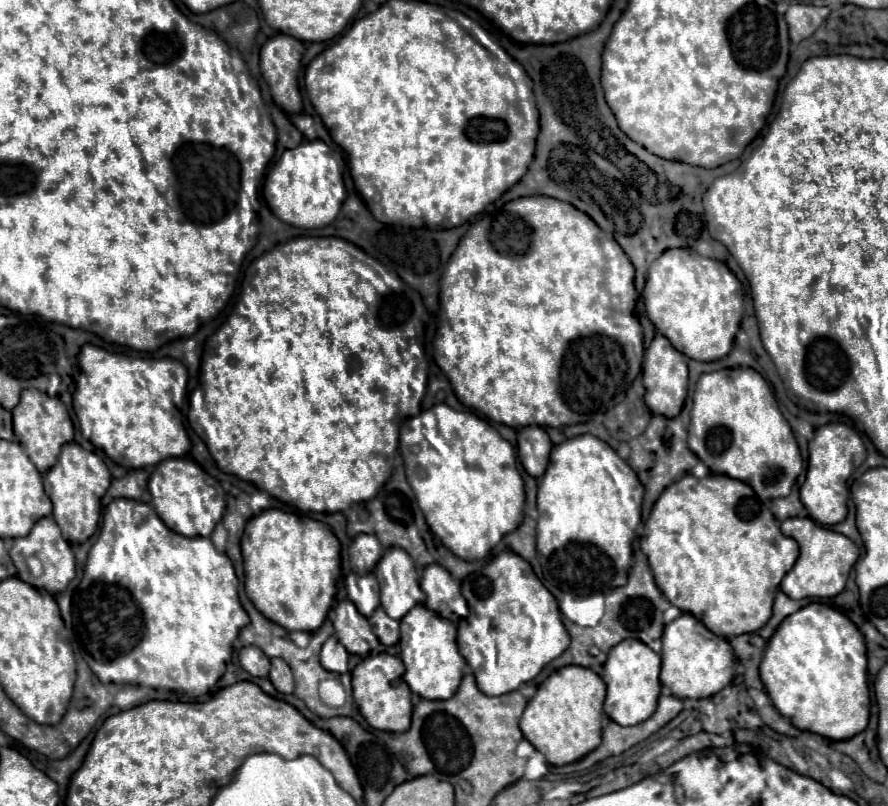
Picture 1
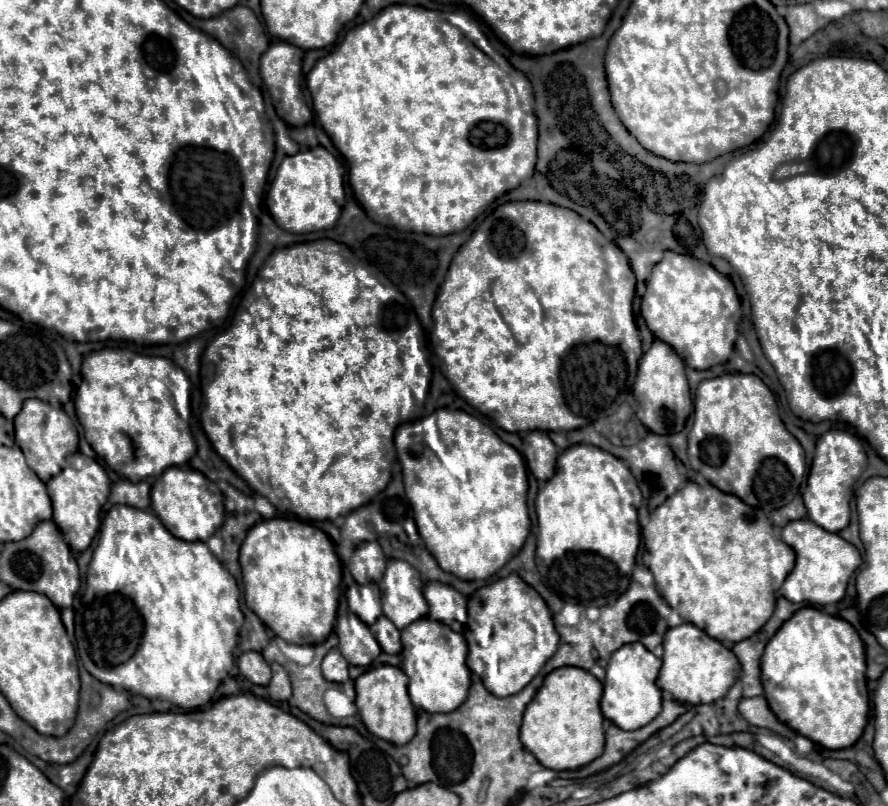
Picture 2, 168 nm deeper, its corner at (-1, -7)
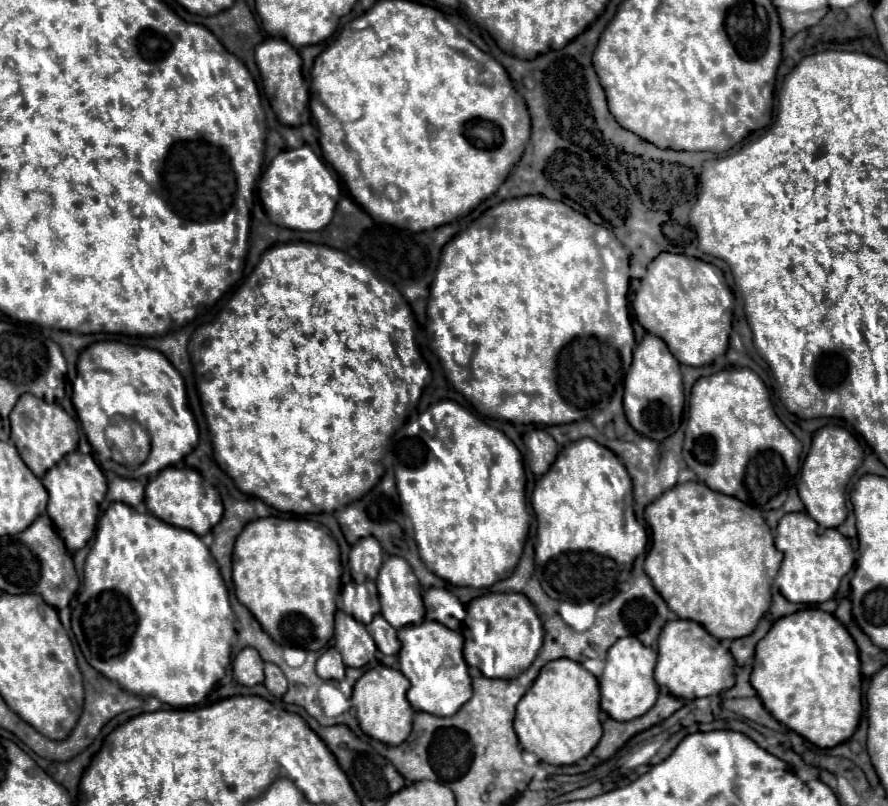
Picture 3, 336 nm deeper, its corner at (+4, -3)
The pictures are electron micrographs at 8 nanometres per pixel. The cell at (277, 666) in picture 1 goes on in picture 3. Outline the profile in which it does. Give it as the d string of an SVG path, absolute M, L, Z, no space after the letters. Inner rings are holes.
M265 662L265 682L267 690L275 696L275 698L281 698L285 692L287 692L287 678L283 676L281 668L271 664L271 662Z

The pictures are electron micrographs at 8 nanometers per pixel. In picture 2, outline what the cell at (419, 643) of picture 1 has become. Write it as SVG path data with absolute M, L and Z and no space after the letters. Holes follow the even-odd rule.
M420 618L401 631L402 670L410 678L408 692L414 706L426 712L452 712L468 696L470 670L466 666L466 640L430 618Z

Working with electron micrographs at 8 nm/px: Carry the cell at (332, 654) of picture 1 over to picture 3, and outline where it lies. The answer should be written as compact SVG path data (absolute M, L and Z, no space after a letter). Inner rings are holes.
M329 648L319 660L317 660L317 674L323 680L343 680L345 678L345 664L335 648Z

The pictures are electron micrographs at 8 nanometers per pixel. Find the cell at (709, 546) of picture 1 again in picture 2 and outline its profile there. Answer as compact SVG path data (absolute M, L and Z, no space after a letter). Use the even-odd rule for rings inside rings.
M688 482L664 504L660 504L652 512L650 524L642 528L642 562L652 570L658 592L686 622L698 626L720 642L734 644L750 638L766 624L776 604L774 590L782 586L796 562L794 550L770 532L770 522L760 508L752 508L738 496L722 492L712 484L700 486L696 482Z

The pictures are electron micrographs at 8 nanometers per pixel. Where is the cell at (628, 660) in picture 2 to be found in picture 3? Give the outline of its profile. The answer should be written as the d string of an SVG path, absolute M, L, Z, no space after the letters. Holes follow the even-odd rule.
M635 636L619 638L609 650L607 650L607 664L603 670L603 676L599 678L601 684L601 710L605 710L611 718L619 722L633 720L637 716L643 716L657 700L657 684L653 678L657 652L653 648L643 646Z

